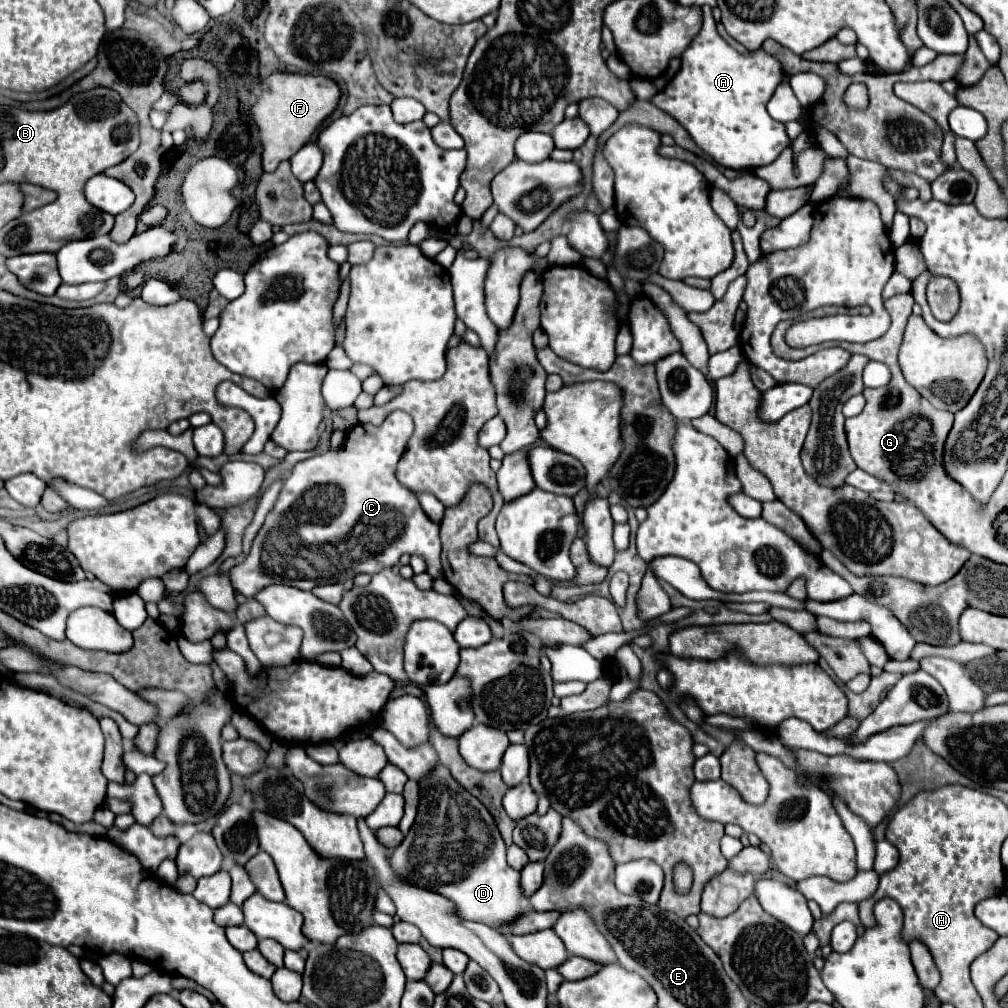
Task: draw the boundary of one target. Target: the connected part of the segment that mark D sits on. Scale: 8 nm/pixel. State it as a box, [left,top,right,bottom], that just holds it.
[389,765,523,927]

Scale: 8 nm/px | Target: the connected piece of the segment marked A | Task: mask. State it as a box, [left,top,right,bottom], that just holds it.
[649,7,789,169]

